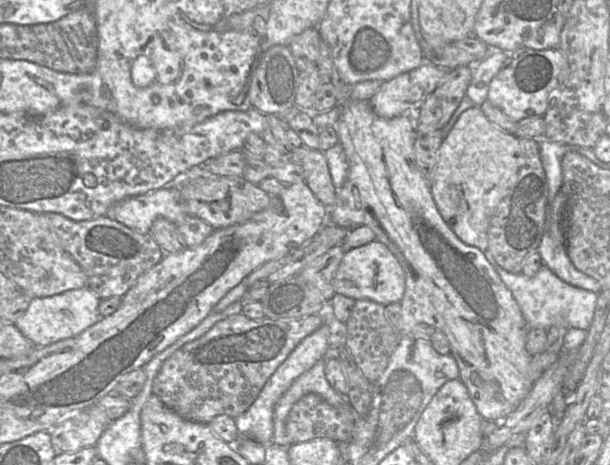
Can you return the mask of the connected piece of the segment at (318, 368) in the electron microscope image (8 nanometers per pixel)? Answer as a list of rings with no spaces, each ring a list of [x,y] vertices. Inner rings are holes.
[[[325,358],[319,360],[295,379],[276,402],[273,412],[273,443],[283,447],[291,445],[286,435],[286,418],[292,406],[303,396],[309,393],[317,394],[334,407],[341,407],[347,403],[346,396],[334,390],[325,377],[326,360]]]

